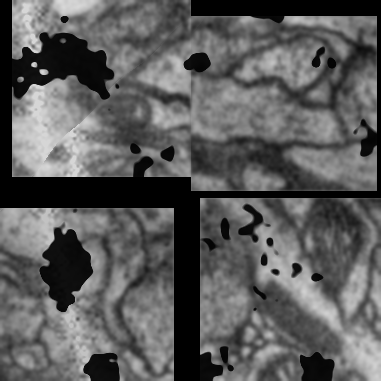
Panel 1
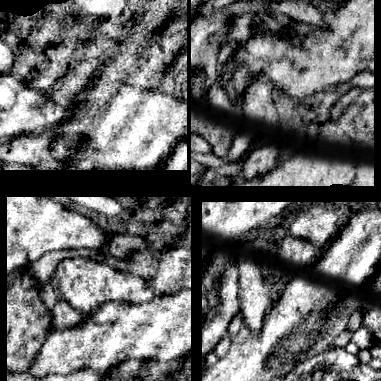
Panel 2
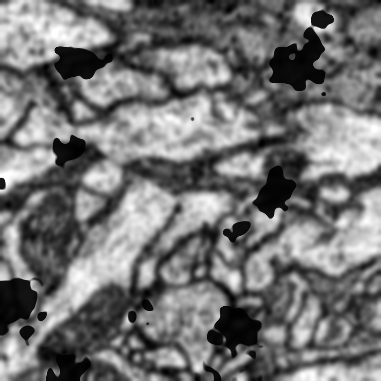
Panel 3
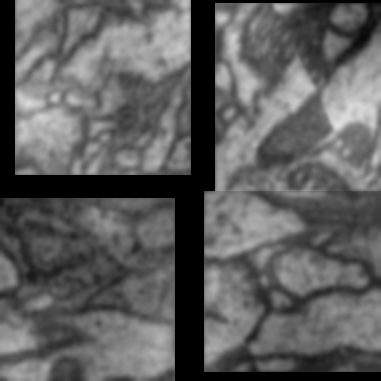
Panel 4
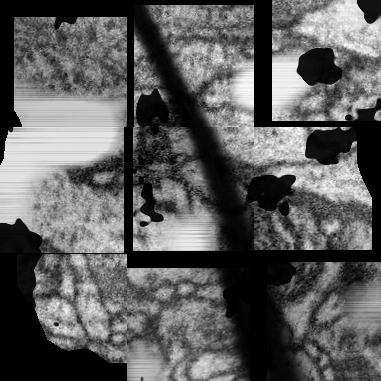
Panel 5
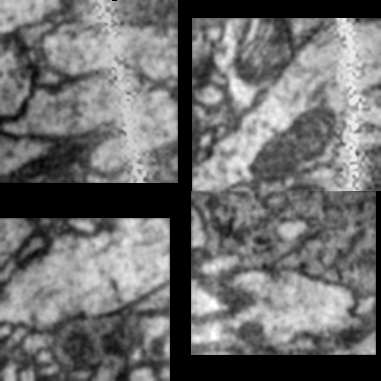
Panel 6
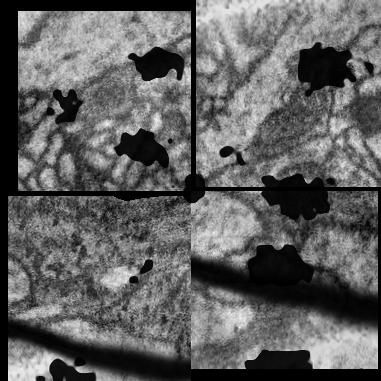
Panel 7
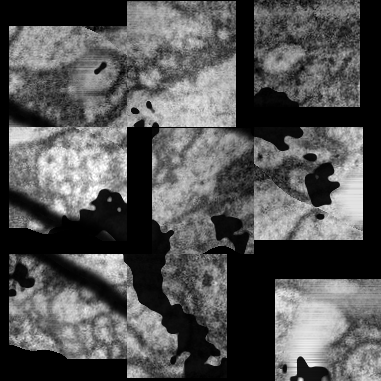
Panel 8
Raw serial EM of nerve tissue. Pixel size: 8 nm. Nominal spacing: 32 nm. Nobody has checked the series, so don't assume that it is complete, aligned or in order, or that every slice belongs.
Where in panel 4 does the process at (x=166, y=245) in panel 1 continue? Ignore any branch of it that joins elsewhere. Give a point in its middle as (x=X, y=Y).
(x=34, y=139)

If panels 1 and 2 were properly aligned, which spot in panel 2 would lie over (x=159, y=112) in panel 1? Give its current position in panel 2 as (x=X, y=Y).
(x=41, y=147)

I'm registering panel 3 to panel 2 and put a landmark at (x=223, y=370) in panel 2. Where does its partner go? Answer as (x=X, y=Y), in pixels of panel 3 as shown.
(x=0, y=358)

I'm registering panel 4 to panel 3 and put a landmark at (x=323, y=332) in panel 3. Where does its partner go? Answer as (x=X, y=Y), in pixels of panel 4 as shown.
(x=178, y=154)

